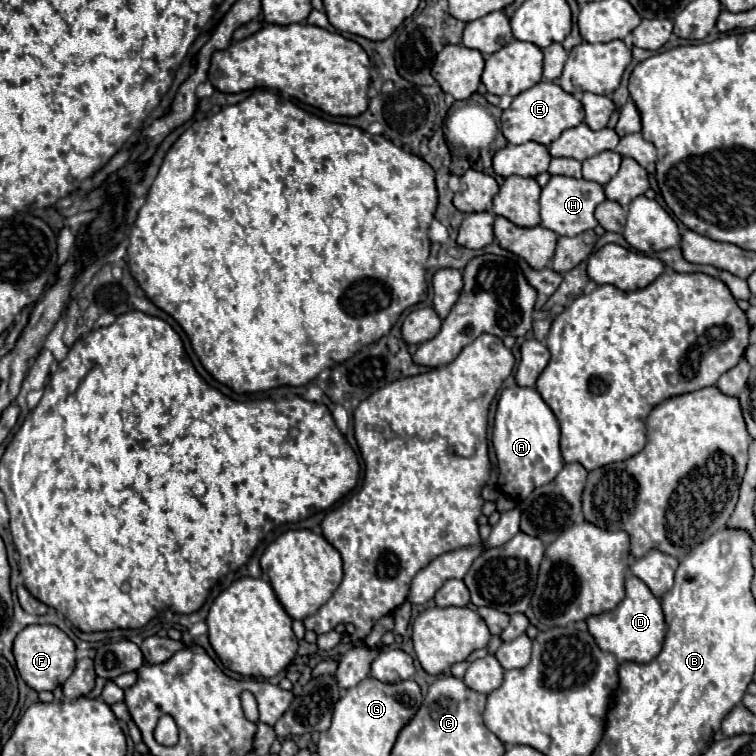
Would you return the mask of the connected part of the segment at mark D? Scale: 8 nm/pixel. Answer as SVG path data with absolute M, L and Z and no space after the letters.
M634 575L626 579L626 597L616 605L616 609L600 617L588 617L586 623L598 647L602 651L612 653L618 661L636 661L636 663L652 661L660 653L666 635L666 621L660 601L652 595L648 585Z

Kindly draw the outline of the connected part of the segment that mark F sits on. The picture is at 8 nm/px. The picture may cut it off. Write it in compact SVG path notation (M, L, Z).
M28 625L14 639L14 657L20 677L36 691L54 691L74 671L76 645L56 625Z

